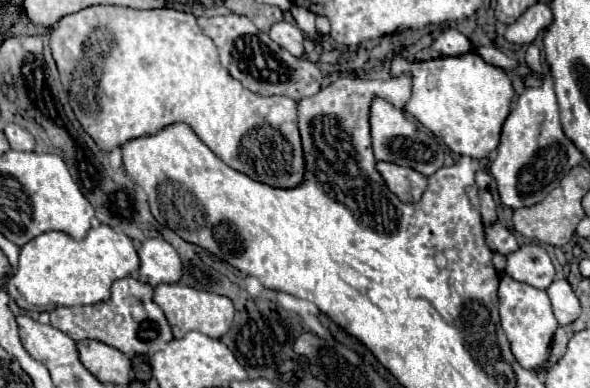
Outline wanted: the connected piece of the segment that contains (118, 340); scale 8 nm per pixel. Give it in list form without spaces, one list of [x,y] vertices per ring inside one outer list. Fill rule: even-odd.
[[[135,277],[117,279],[111,287],[111,299],[94,305],[79,307],[57,307],[51,311],[51,325],[71,339],[95,339],[105,345],[119,349],[121,353],[133,357],[141,353],[155,353],[165,345],[171,335],[171,327],[163,311],[153,303],[153,287],[137,281]]]

